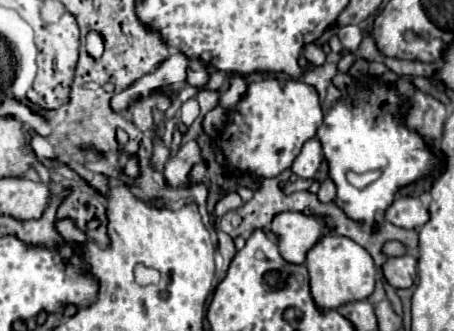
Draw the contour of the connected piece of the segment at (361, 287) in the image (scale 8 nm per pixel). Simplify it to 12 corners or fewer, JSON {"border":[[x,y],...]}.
{"border":[[344,236],[308,252],[310,292],[320,310],[374,292],[370,254]]}

